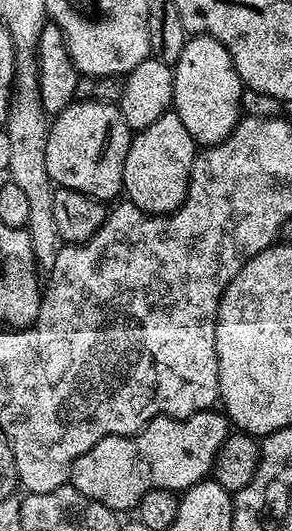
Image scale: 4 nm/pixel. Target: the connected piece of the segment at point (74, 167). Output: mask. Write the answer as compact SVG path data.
M74 101L54 115L47 131L45 168L49 168L56 187L81 192L107 204L123 194L125 156L131 147L133 132L125 124L118 105L103 101Z

